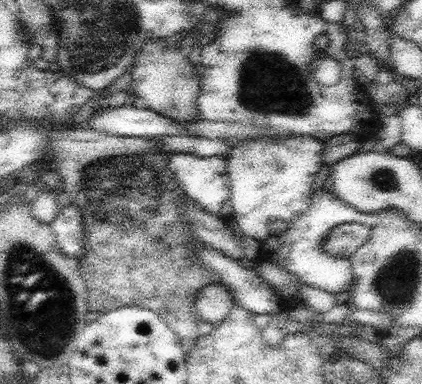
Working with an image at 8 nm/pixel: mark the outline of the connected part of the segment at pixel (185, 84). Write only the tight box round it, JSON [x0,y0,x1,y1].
[130,38,201,124]

